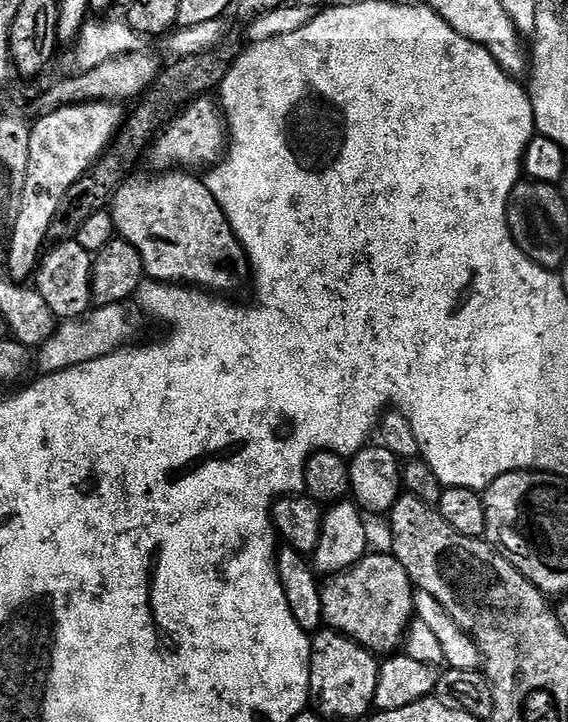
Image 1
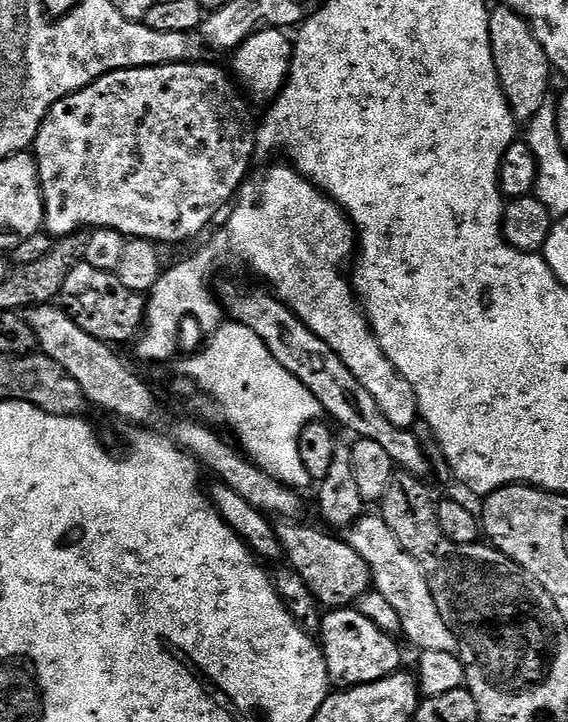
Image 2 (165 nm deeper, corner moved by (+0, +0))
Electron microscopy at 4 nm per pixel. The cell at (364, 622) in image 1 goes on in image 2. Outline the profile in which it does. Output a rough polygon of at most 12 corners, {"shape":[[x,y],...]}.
{"shape":[[305,522],[275,532],[293,572],[325,609],[373,587],[347,539]]}

